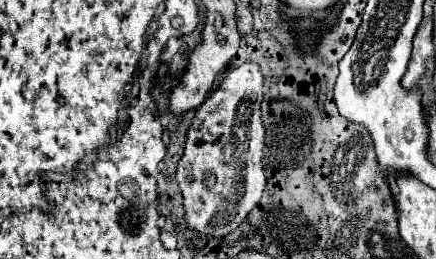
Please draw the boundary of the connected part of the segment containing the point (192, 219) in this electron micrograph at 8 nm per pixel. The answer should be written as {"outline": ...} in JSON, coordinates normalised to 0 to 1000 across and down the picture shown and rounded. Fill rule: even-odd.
{"outline":[[[567,243],[562,266],[525,274],[507,328],[447,429],[438,498],[429,514],[424,598],[406,645],[406,707],[420,745],[424,846],[438,884],[475,907],[521,915],[594,784],[612,714],[612,668],[603,645],[603,382],[599,259]],[[475,668],[493,676],[493,707],[484,722],[470,714]]]}

